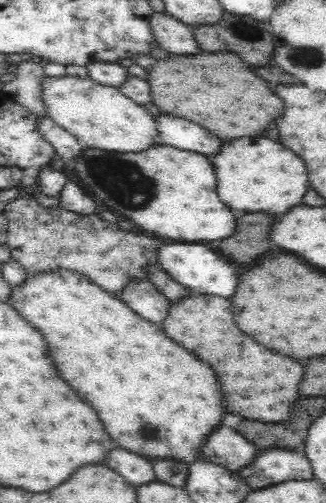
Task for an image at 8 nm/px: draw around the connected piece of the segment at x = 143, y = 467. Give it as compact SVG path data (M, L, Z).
M111 449L103 461L109 469L117 471L125 477L127 483L141 485L156 480L152 470L151 460L136 453L127 453L125 449Z

